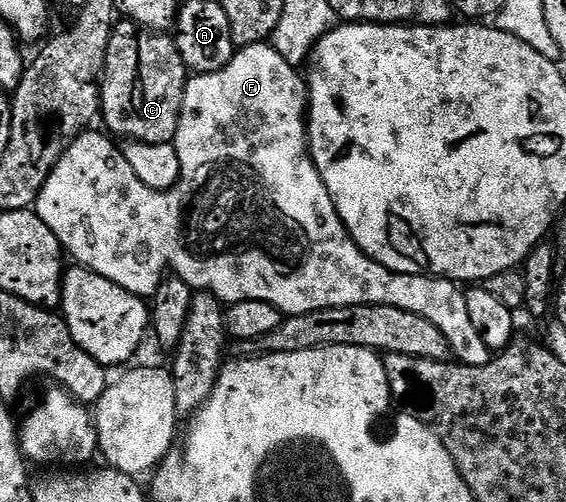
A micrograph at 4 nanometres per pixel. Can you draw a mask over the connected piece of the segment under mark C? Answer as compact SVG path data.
M128 18L114 27L100 81L100 115L109 123L110 133L119 132L123 138L148 144L172 143L178 130L189 71L176 39L167 35L143 29Z

